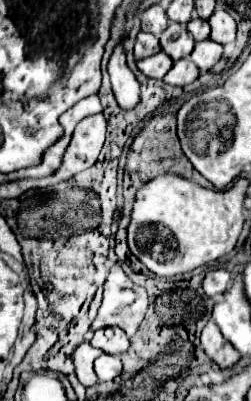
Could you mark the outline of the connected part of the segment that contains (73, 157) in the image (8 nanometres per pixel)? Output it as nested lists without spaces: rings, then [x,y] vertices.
[[[102,114],[84,118],[74,130],[72,142],[64,154],[64,164],[52,176],[40,180],[40,190],[70,180],[72,176],[94,166],[104,144],[104,134],[106,134],[106,120]]]

